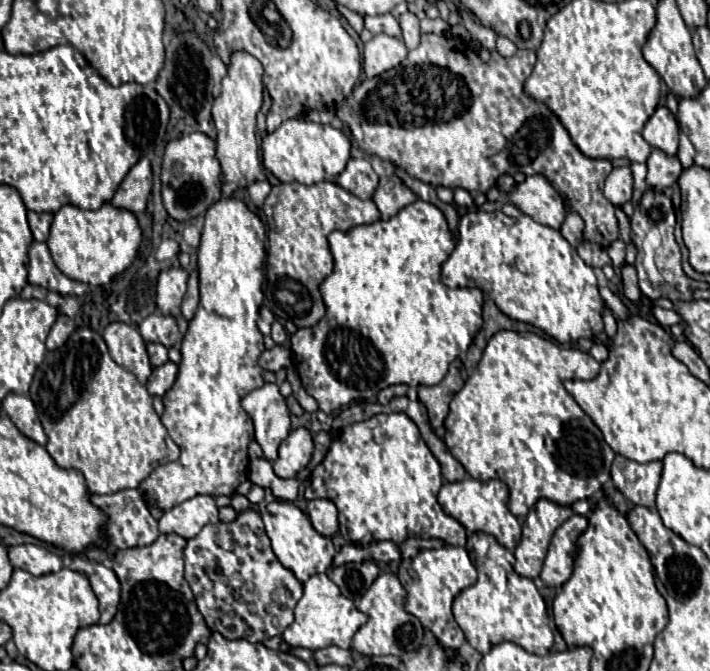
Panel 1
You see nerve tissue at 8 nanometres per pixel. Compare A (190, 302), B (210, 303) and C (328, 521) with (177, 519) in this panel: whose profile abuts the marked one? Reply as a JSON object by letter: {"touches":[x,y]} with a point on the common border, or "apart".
{"A":"apart","B":{"touches":[190,498]},"C":"apart"}

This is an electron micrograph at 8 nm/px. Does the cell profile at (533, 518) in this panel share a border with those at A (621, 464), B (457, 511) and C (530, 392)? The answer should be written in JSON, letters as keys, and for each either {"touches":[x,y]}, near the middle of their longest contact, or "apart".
{"A":"apart","B":{"touches":[520,535]},"C":{"touches":[554,502]}}

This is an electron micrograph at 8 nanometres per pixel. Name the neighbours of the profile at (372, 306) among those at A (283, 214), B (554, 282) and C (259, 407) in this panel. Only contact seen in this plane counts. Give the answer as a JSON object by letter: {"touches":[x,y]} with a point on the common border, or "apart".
{"A":{"touches":[332,267]},"B":{"touches":[456,287]},"C":"apart"}

